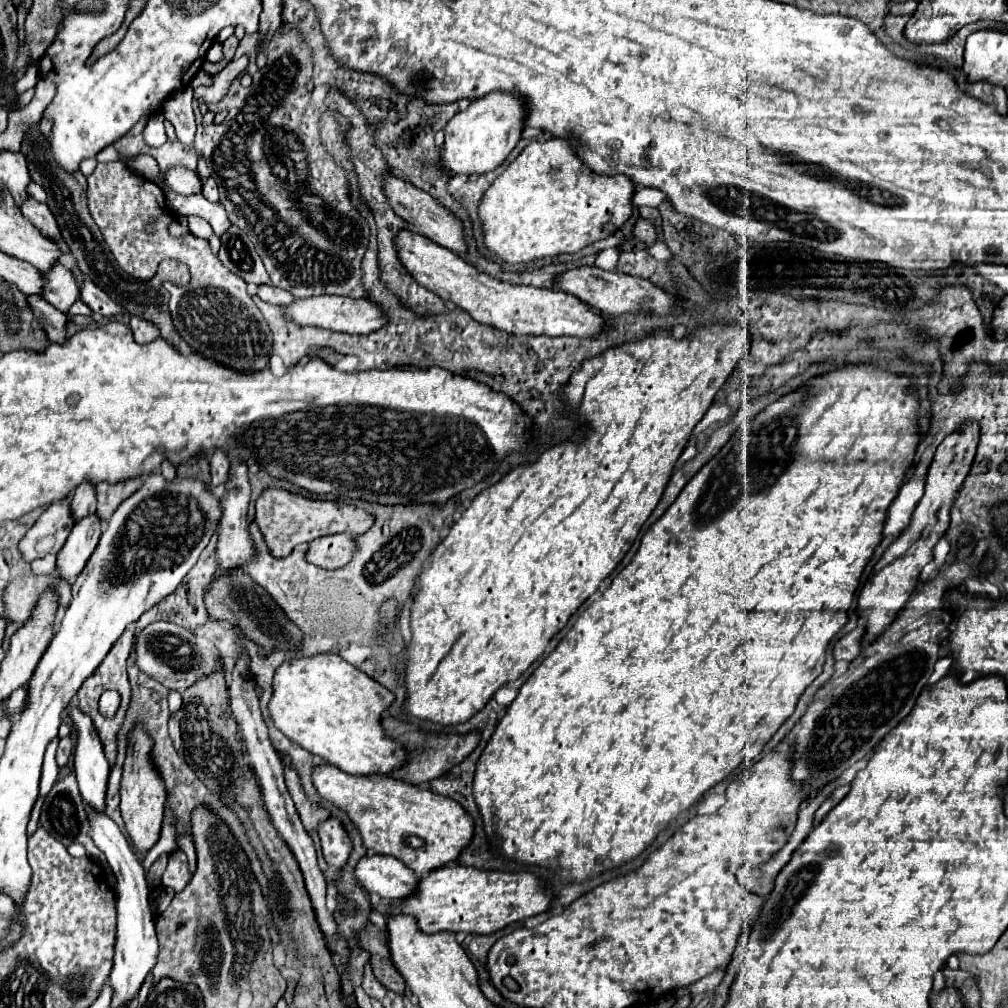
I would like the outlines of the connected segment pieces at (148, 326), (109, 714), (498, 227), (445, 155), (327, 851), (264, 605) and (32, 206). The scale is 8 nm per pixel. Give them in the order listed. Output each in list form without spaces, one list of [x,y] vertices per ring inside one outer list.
[[[132,316],[130,328],[132,328],[134,340],[138,344],[148,344],[148,342],[152,342],[152,340],[156,340],[160,336],[158,326],[152,324],[152,322],[148,322],[148,320],[144,320],[144,318],[140,318],[140,316]]]
[[[106,690],[99,700],[100,713],[106,718],[114,718],[120,708],[120,694],[116,690]]]
[[[562,138],[534,140],[522,154],[494,180],[494,184],[484,192],[478,206],[478,216],[482,222],[484,246],[500,256],[508,264],[524,264],[540,258],[550,258],[556,254],[574,254],[582,248],[594,244],[596,240],[614,234],[632,214],[630,198],[634,194],[634,184],[626,176],[600,176],[584,166],[574,150]]]
[[[488,94],[468,106],[468,110],[458,112],[446,124],[446,140],[440,150],[440,168],[448,174],[486,174],[496,170],[512,152],[520,140],[524,122],[520,122],[520,102],[512,94]]]
[[[334,818],[322,822],[318,828],[318,836],[322,840],[322,854],[324,854],[326,862],[334,864],[338,868],[344,866],[344,862],[352,850],[352,842],[350,842],[346,830],[342,828],[342,824]]]
[[[232,570],[232,574],[224,574],[224,578],[218,576],[218,580],[214,580],[208,588],[206,608],[212,618],[228,620],[234,626],[240,626],[240,630],[244,630],[244,636],[252,638],[266,650],[290,650],[300,644],[300,630],[286,618],[286,614],[276,606],[276,602],[272,602],[270,594],[256,586],[256,582],[252,582],[252,578],[248,578],[244,570]]]
[[[28,198],[20,210],[46,238],[50,238],[52,242],[58,242],[58,244],[64,242],[60,236],[60,228],[58,228],[58,224],[46,204],[40,204],[40,202]]]

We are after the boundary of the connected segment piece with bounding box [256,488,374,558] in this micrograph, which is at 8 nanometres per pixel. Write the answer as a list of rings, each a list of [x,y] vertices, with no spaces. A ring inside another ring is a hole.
[[[264,490],[264,494],[256,500],[256,522],[268,542],[268,548],[276,556],[288,556],[292,548],[304,542],[312,542],[320,536],[328,534],[364,534],[374,518],[356,506],[348,506],[344,502],[328,502],[328,500],[312,500],[304,496],[290,494],[286,490]]]

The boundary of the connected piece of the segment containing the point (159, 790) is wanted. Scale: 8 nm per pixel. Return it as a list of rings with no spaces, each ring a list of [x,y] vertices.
[[[142,728],[130,732],[130,746],[128,756],[124,762],[124,776],[120,788],[120,812],[128,830],[128,836],[136,848],[136,852],[146,854],[160,838],[162,822],[164,822],[164,802],[166,802],[166,788],[158,772],[154,770],[148,754],[152,748],[152,740],[146,736]]]

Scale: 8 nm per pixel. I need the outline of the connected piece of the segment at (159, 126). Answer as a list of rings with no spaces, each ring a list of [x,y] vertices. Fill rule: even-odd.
[[[158,114],[158,116],[152,116],[152,120],[148,120],[142,136],[144,136],[144,142],[152,148],[158,148],[166,142],[166,132],[164,132],[164,116]]]

